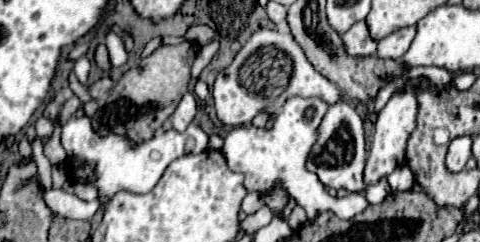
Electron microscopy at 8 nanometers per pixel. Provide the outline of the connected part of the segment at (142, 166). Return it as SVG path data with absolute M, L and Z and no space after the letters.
M71 116L63 128L61 128L61 144L65 148L67 154L73 154L81 160L87 160L91 166L95 166L97 170L97 180L93 182L99 192L101 192L101 200L107 202L115 192L119 190L129 190L135 194L145 194L149 190L153 190L153 186L161 180L163 172L167 170L167 166L185 156L185 154L199 154L207 148L207 140L209 136L197 126L191 124L185 132L157 132L149 142L141 144L141 146L131 146L127 138L111 134L107 138L99 138L87 116Z

